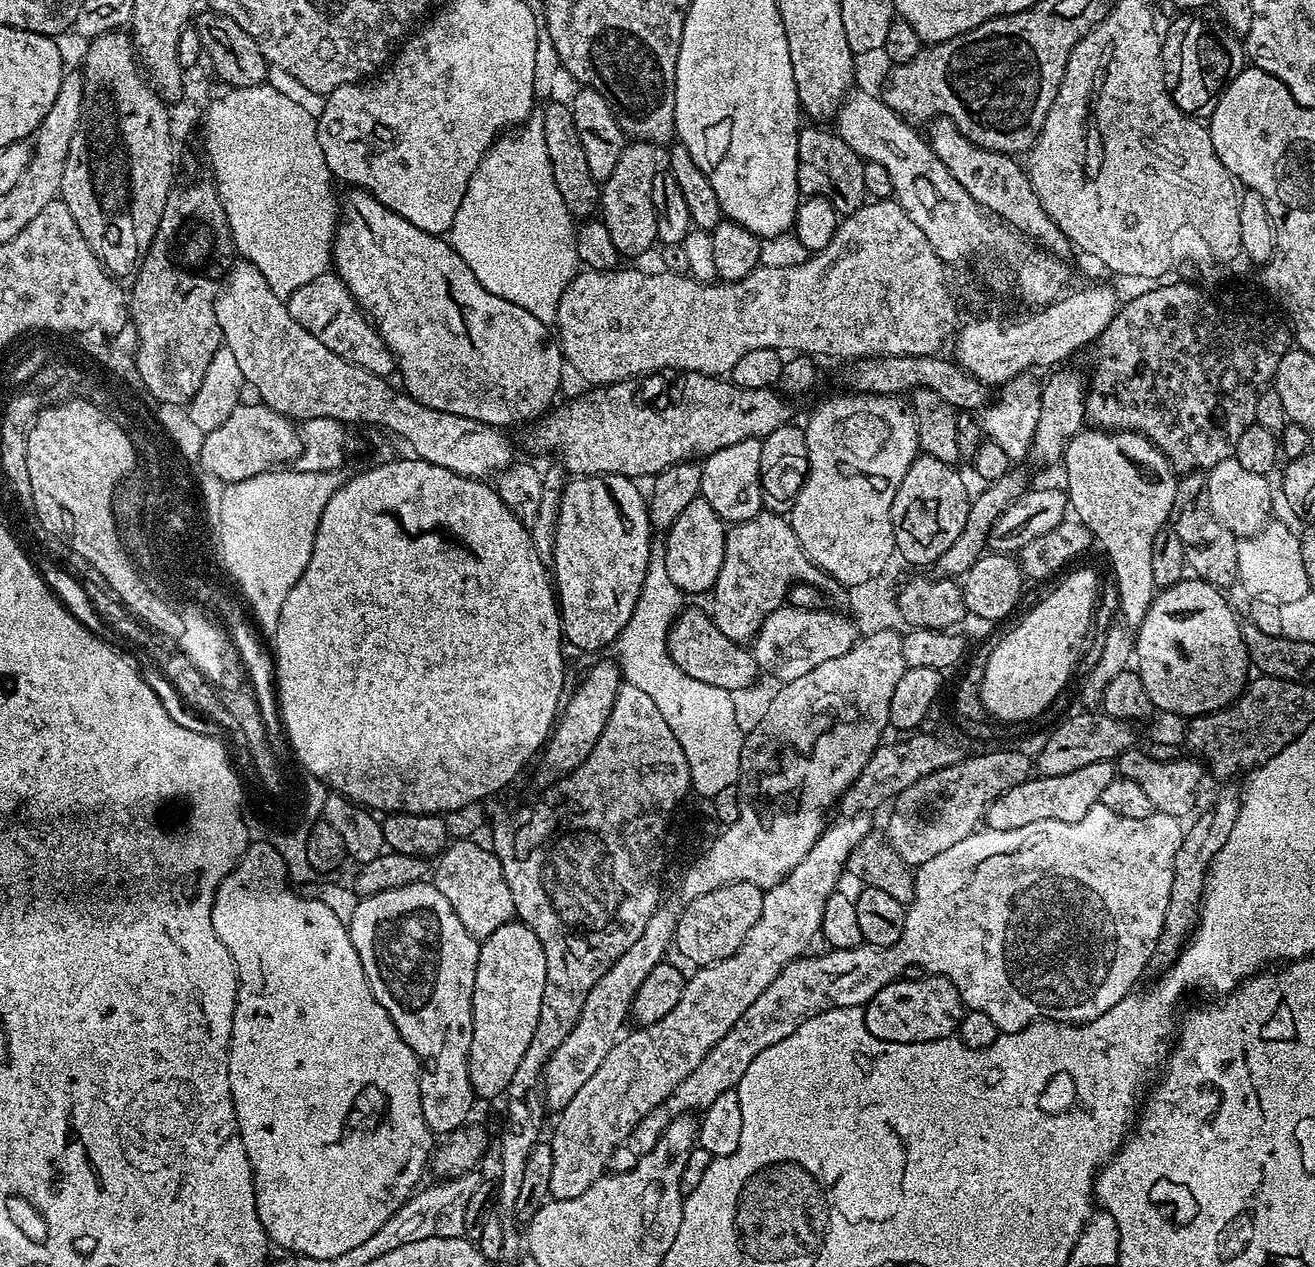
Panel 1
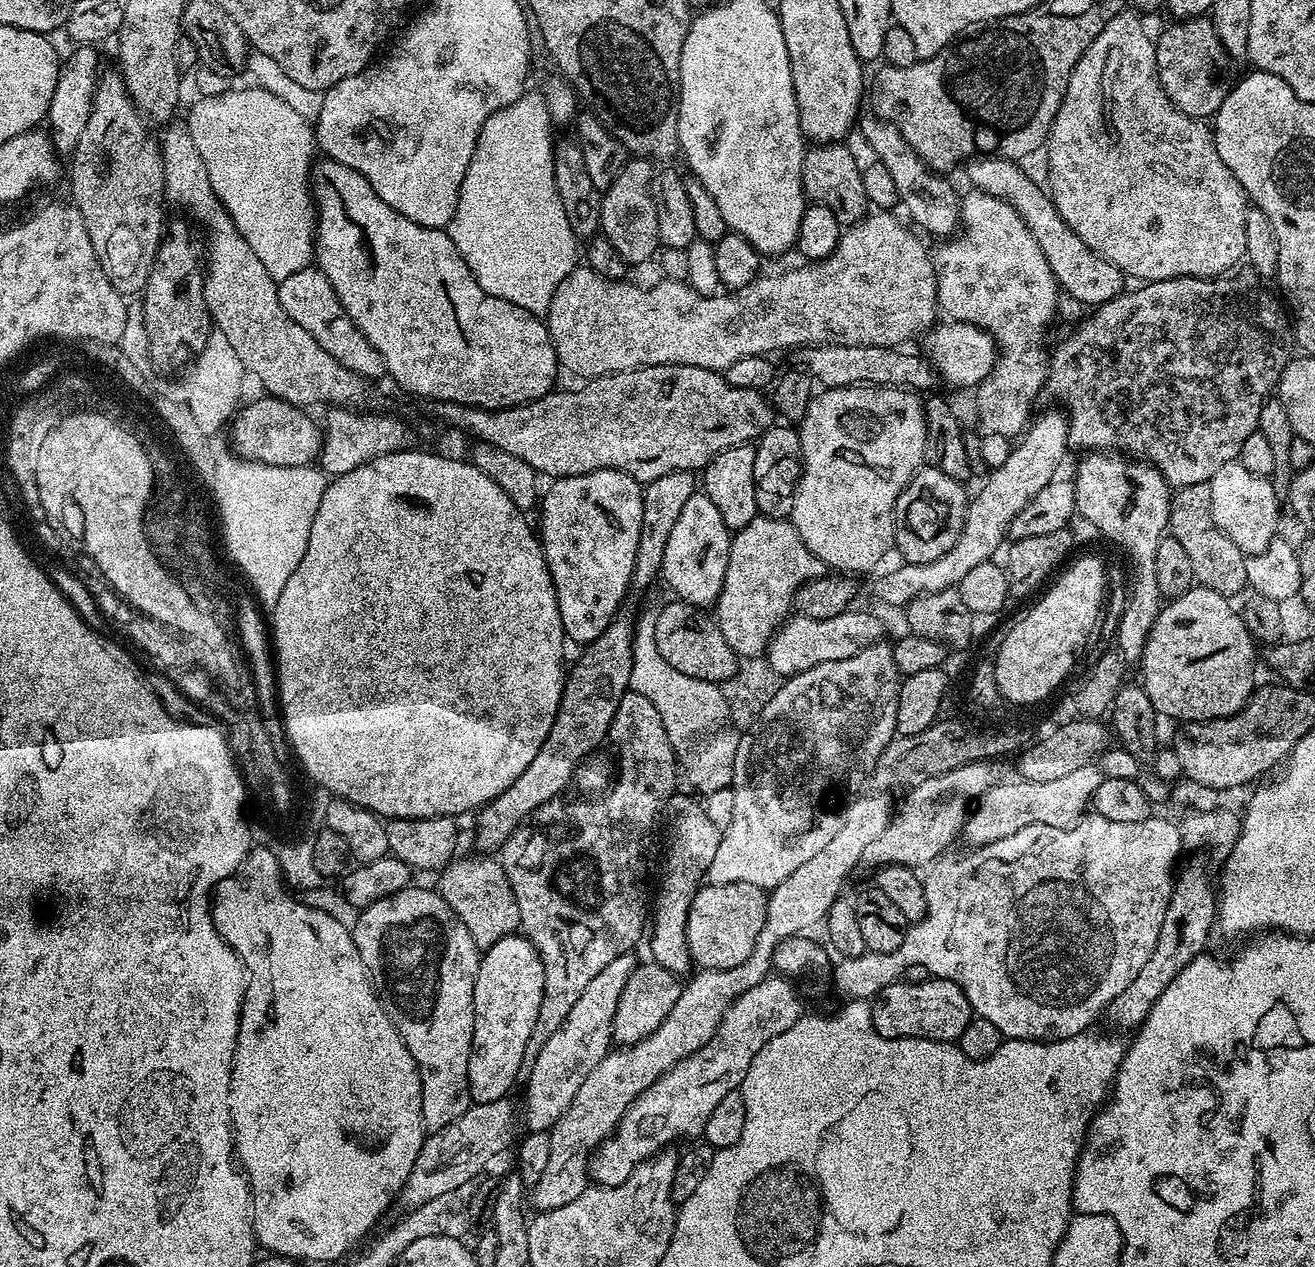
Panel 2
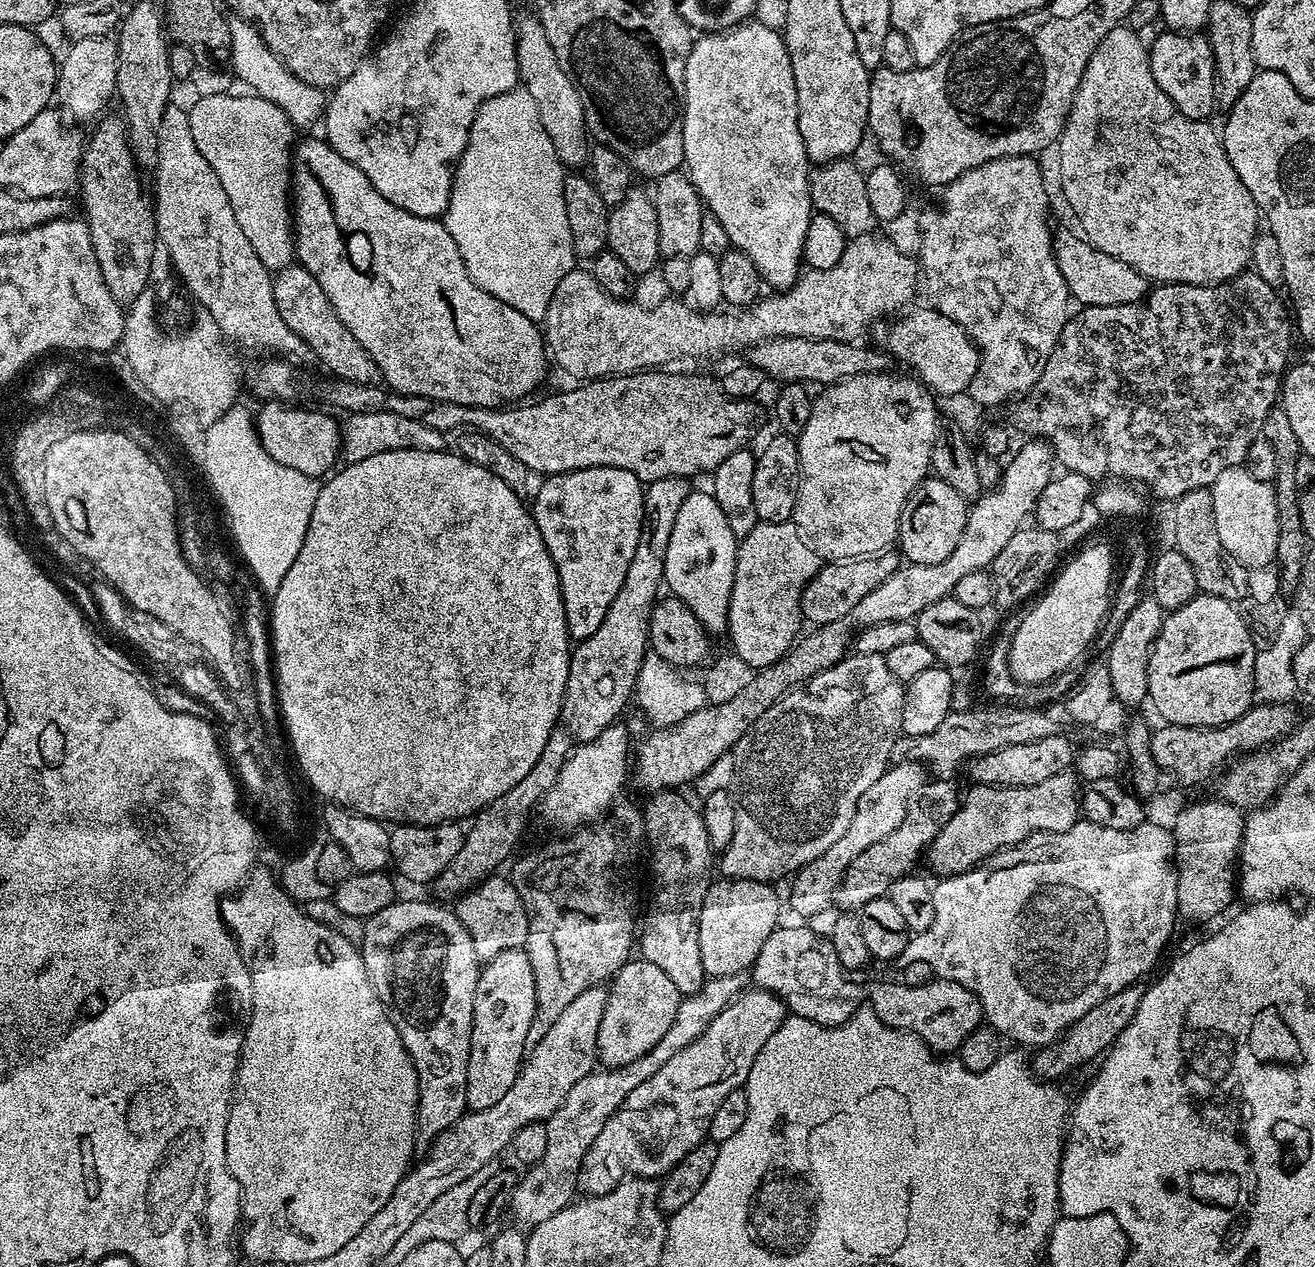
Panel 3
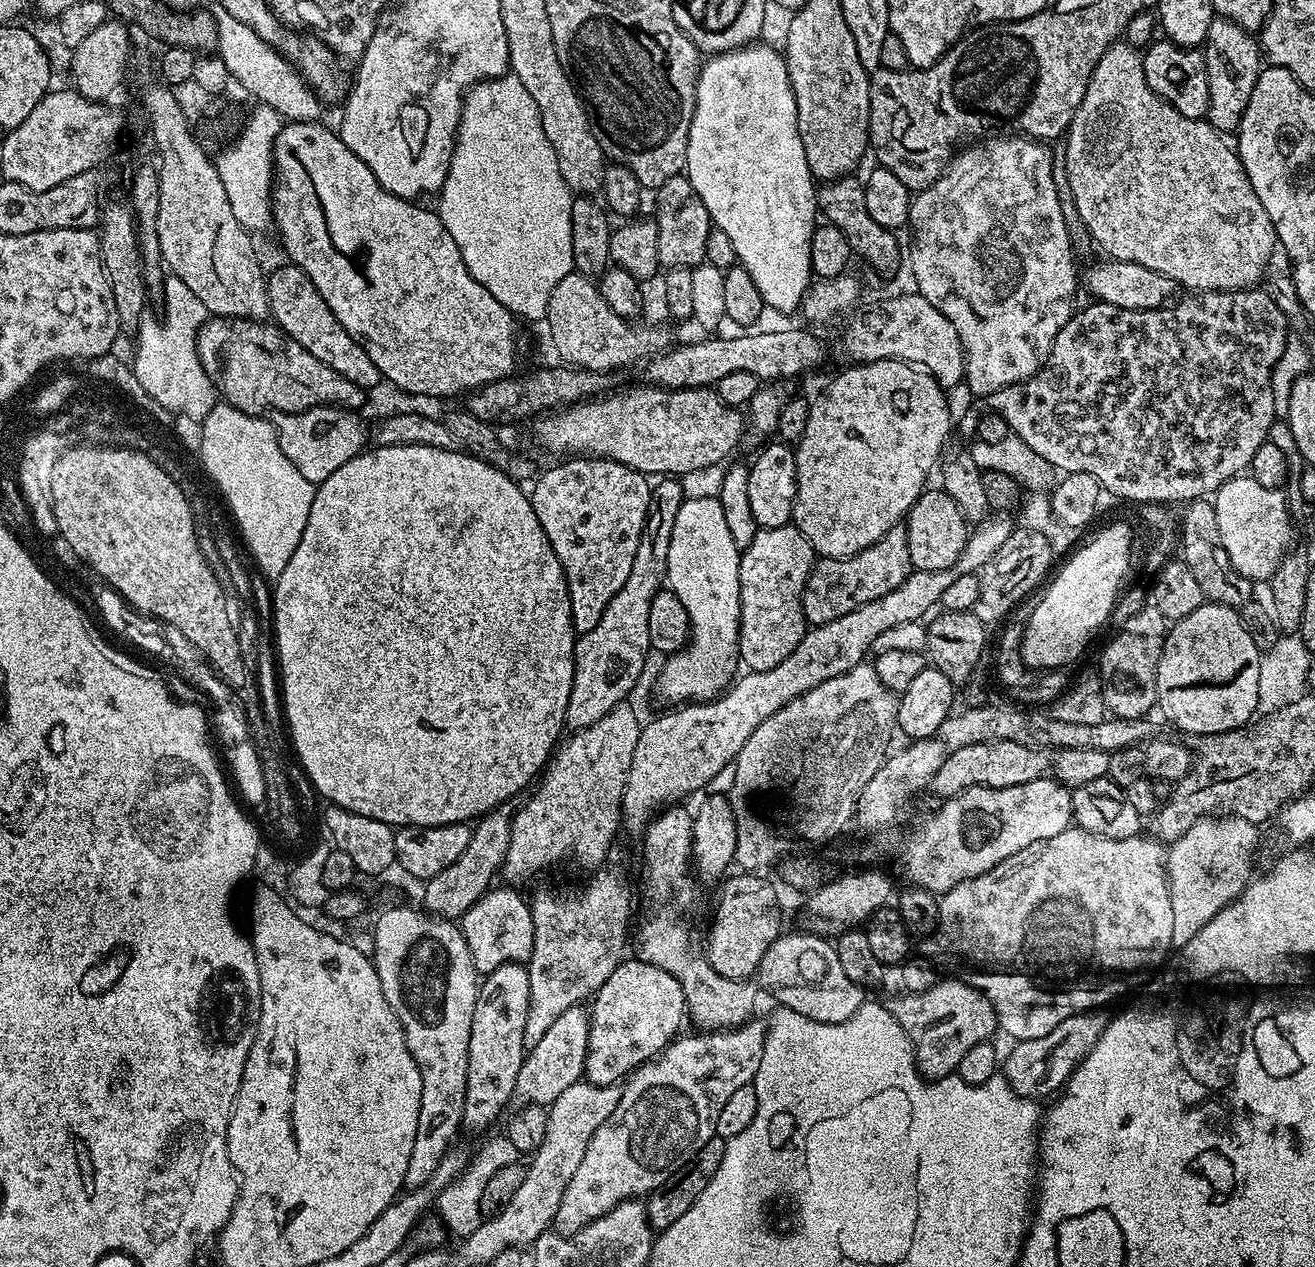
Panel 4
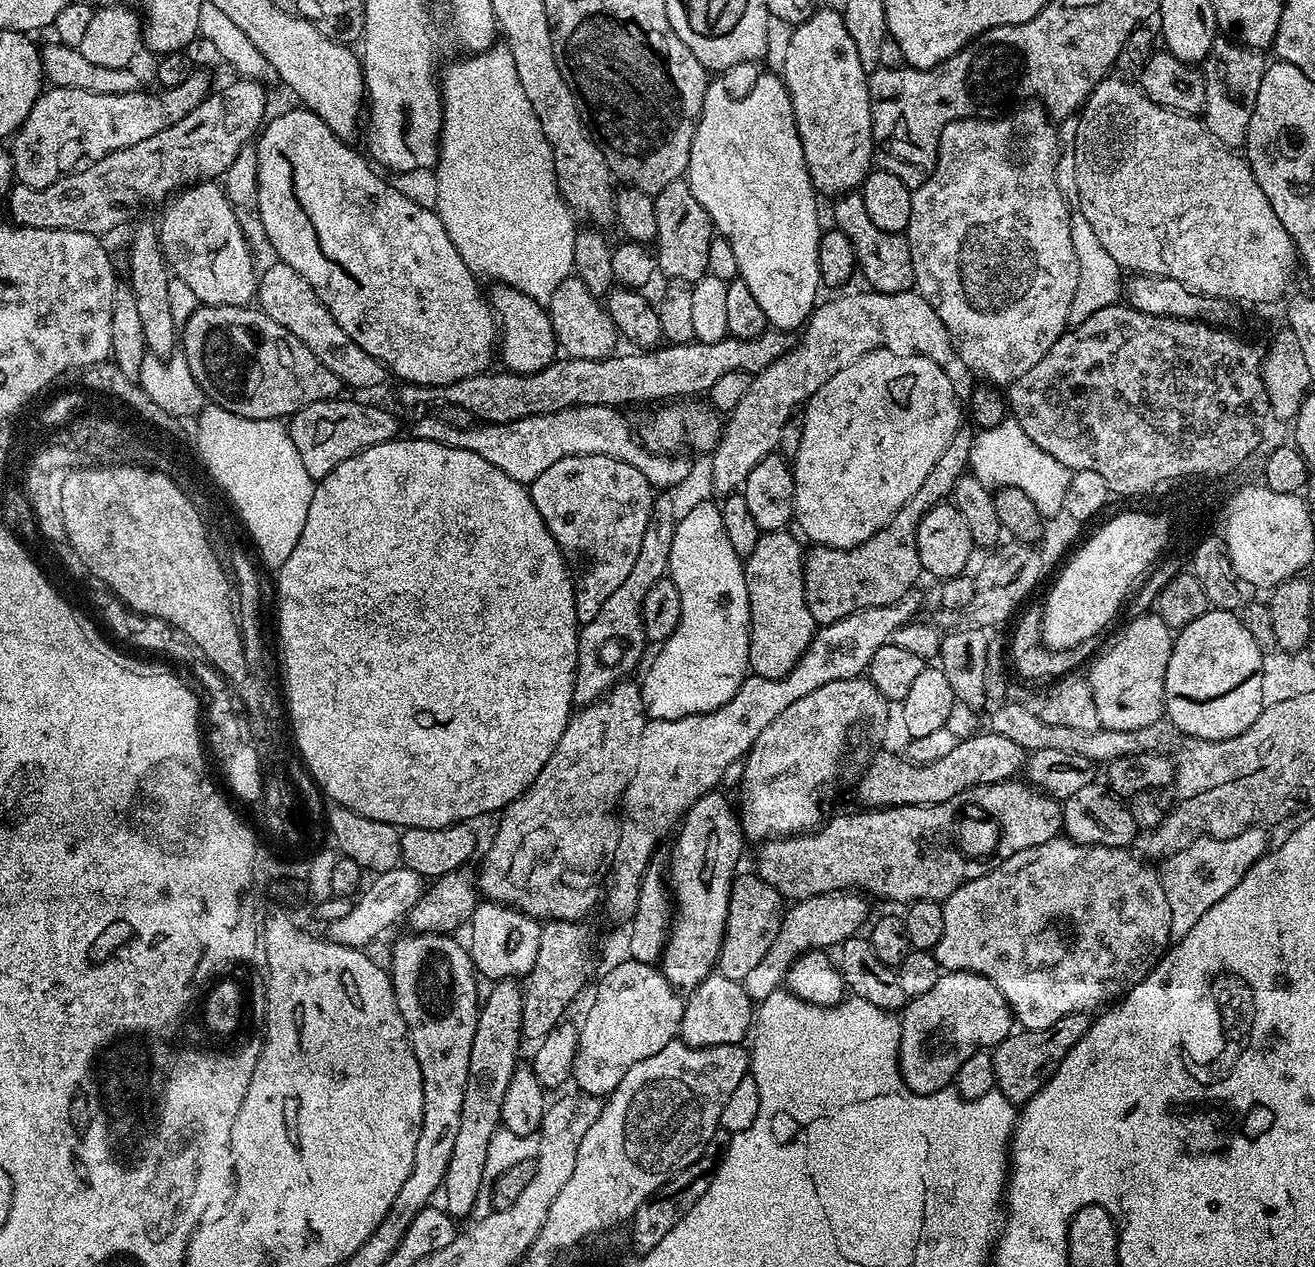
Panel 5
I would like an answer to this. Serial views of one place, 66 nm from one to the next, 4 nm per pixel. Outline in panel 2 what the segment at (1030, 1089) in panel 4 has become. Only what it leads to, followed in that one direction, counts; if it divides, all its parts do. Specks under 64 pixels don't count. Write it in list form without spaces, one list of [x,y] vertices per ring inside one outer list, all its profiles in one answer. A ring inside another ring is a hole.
[[[1196,860],[1182,868],[1172,885],[1170,902],[1166,906],[1166,918],[1162,918],[1162,930],[1158,930],[1158,946],[1154,946],[1150,962],[1146,962],[1146,966],[1138,970],[1134,982],[1130,982],[1130,986],[1126,986],[1126,990],[1122,990],[1118,998],[1108,1003],[1106,1020],[1108,1016],[1109,1022],[1116,1028],[1139,1028],[1150,1014],[1162,990],[1166,990],[1166,986],[1170,986],[1170,982],[1178,978],[1181,970],[1207,949],[1204,947],[1208,944],[1208,935],[1214,932],[1214,925],[1217,923],[1218,898],[1213,887],[1211,890],[1208,886],[1208,872],[1202,861]]]

